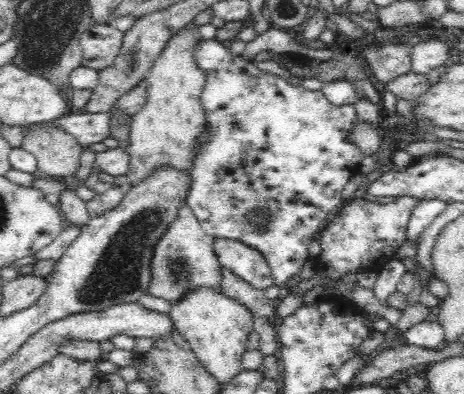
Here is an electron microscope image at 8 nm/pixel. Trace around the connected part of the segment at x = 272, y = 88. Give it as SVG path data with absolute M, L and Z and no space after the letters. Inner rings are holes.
M202 40L194 50L194 57L196 57L198 67L206 71L206 84L200 100L204 111L206 111L207 125L211 127L211 135L210 142L206 142L202 146L200 154L193 161L192 184L190 184L186 205L192 209L192 214L196 215L208 236L242 241L244 244L258 249L268 261L268 266L272 275L274 275L274 284L283 290L283 282L293 274L298 273L303 264L310 260L307 256L307 244L314 240L318 232L331 218L331 215L343 207L345 198L342 197L342 190L348 184L348 180L359 172L359 164L365 157L356 143L350 139L350 134L357 126L359 117L355 109L355 103L334 105L328 101L321 90L309 90L301 85L295 86L277 75L266 73L249 63L241 55L232 54L229 45L218 40Z

